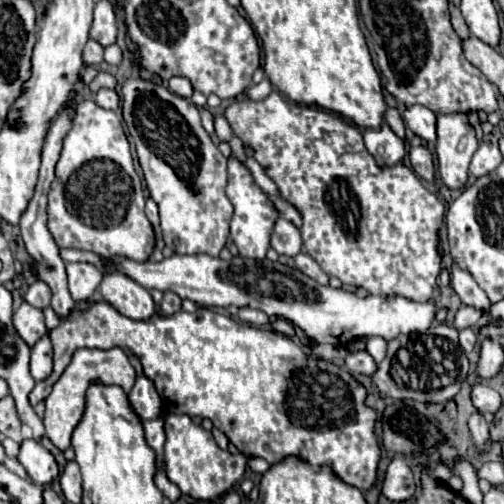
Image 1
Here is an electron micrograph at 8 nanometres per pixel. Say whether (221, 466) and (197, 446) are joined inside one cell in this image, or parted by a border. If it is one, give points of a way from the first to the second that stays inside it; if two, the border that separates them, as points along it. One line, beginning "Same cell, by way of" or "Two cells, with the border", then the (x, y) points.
Same cell, by way of (211, 456)

